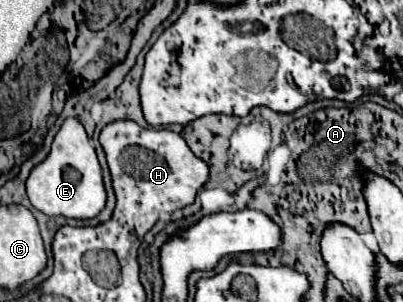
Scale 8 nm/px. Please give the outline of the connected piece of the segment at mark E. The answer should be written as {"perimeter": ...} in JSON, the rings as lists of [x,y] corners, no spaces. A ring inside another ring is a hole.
{"perimeter":[[[66,118],[54,136],[48,156],[30,170],[26,192],[34,208],[46,216],[66,218],[94,218],[106,204],[106,190],[102,184],[102,170],[96,152],[86,136],[84,126],[76,118]]]}

